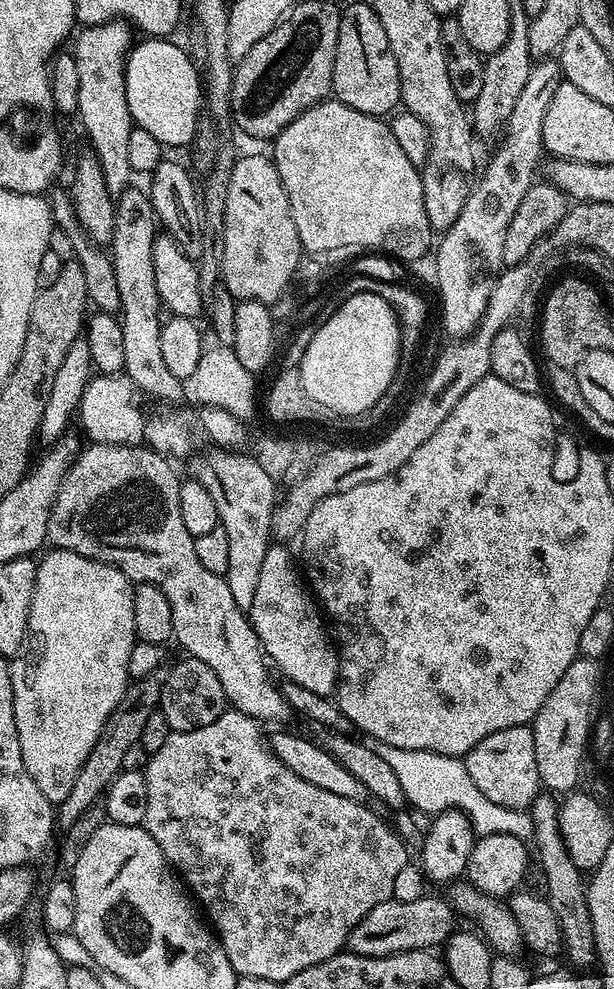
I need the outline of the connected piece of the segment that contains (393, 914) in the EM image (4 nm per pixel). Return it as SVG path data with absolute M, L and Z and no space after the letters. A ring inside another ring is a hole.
M425 894L414 902L390 899L374 906L348 935L347 951L355 956L393 956L399 952L432 950L435 944L443 945L457 927L457 917L451 903L440 896Z

